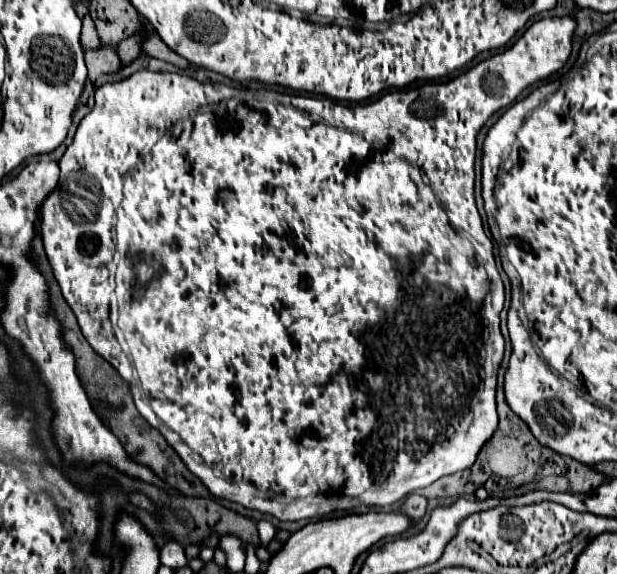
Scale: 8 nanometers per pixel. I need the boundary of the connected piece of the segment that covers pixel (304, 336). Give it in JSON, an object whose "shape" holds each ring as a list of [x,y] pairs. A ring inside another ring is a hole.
{"shape":[[[572,17],[534,21],[510,49],[480,61],[450,81],[424,83],[408,91],[389,91],[378,101],[358,105],[344,105],[326,96],[302,93],[286,95],[268,89],[244,91],[222,83],[200,83],[192,77],[168,71],[138,71],[128,79],[96,89],[94,109],[80,121],[72,145],[60,159],[60,183],[42,205],[40,235],[44,251],[86,341],[128,381],[140,415],[164,435],[186,467],[216,497],[274,515],[280,521],[300,521],[358,505],[392,505],[444,475],[468,469],[476,461],[478,451],[498,427],[496,373],[505,350],[499,317],[504,307],[504,284],[496,267],[492,241],[482,229],[474,201],[476,135],[500,107],[508,107],[526,87],[546,79],[568,61],[572,33]],[[84,177],[94,179],[92,183],[100,187],[100,205],[86,205],[78,211],[78,205],[72,203],[72,207],[66,209],[64,199],[72,195],[66,195],[62,181],[82,183]],[[118,201],[120,209],[116,215]],[[212,391],[214,431],[210,429]],[[192,425],[198,425],[198,431],[192,431]]]}

